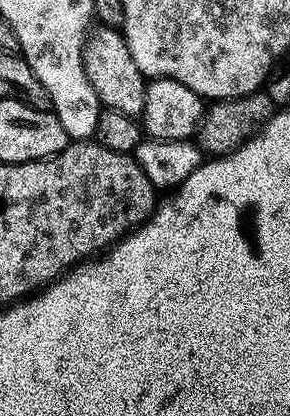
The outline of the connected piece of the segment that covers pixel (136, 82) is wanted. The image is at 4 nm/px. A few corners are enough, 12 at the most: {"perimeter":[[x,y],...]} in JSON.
{"perimeter":[[119,28],[86,37],[84,73],[103,108],[141,116],[148,79]]}

